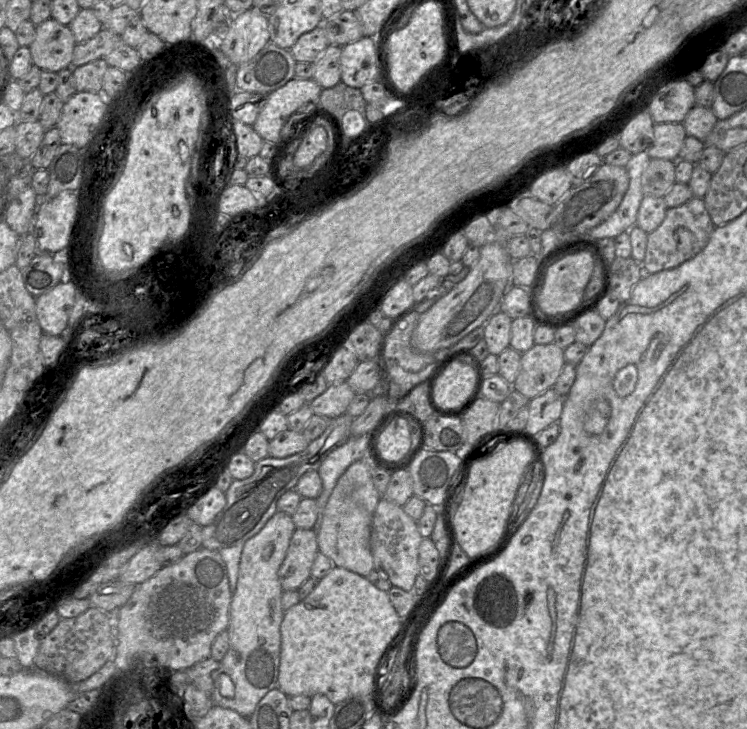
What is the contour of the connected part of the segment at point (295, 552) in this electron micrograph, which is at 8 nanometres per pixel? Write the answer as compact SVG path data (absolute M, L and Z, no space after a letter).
M296 528L278 577L283 591L298 590L311 576L311 568L318 552L317 536L313 529Z

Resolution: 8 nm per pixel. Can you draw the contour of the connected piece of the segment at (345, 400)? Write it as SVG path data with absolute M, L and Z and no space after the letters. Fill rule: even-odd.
M346 381L341 384L331 384L309 403L309 407L313 414L334 419L345 414L354 395Z

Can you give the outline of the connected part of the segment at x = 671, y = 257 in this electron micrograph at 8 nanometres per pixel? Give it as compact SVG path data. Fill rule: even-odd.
M692 197L680 206L668 208L662 223L653 232L647 233L645 257L641 263L644 273L656 273L664 269L674 268L691 259L705 248L714 228L703 198Z

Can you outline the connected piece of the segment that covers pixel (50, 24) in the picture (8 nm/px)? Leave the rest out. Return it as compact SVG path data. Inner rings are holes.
M49 18L36 26L34 41L29 46L32 64L41 70L60 72L71 66L77 43L69 25Z

